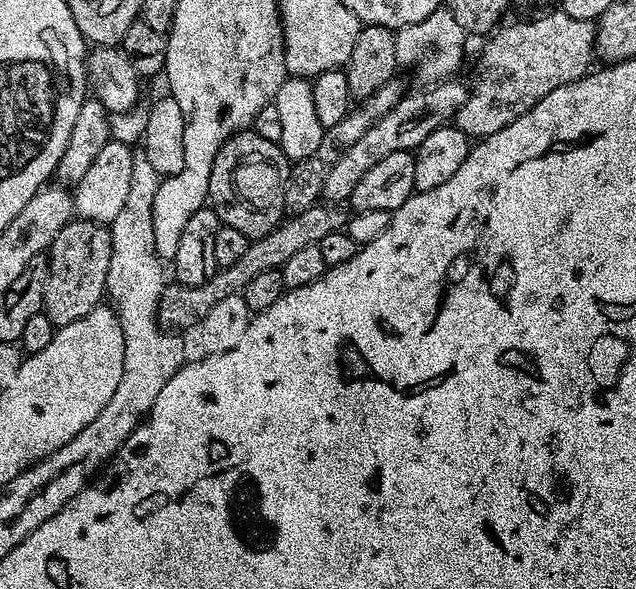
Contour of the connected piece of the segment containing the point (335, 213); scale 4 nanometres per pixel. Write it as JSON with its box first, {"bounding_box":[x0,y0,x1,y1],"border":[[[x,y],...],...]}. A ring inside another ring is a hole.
{"bounding_box":[157,205,349,333],"border":[[[316,205],[292,214],[265,237],[254,240],[248,245],[245,254],[237,261],[237,265],[216,269],[213,277],[205,281],[205,285],[181,285],[174,281],[168,282],[159,295],[157,305],[157,321],[160,327],[172,333],[183,333],[186,327],[198,328],[205,313],[209,313],[209,309],[213,309],[217,301],[242,293],[245,285],[249,285],[249,281],[253,281],[257,273],[266,273],[269,269],[282,269],[285,261],[293,257],[293,253],[309,245],[319,245],[321,237],[329,237],[329,233],[344,230],[349,215],[346,210],[345,212],[343,210],[344,208],[339,205]]]}

